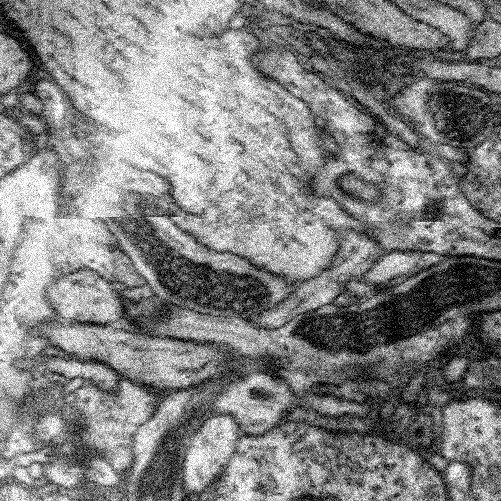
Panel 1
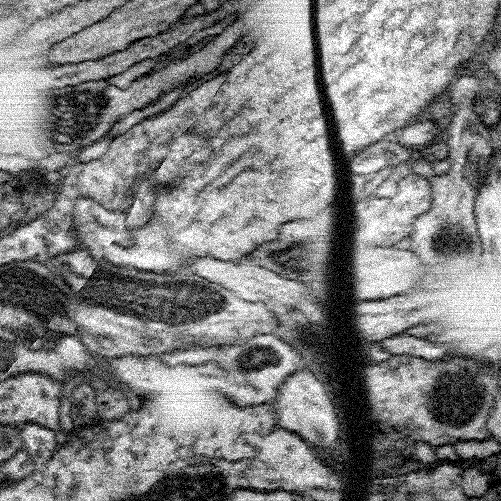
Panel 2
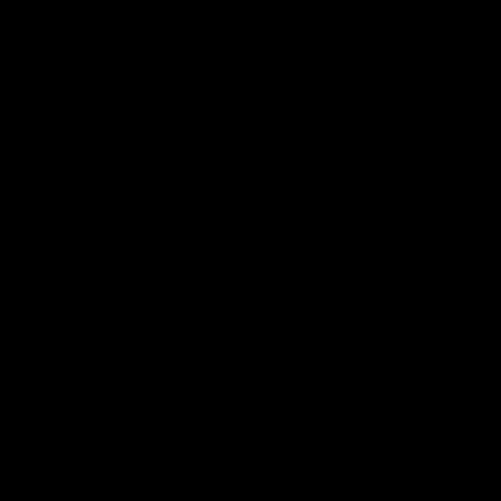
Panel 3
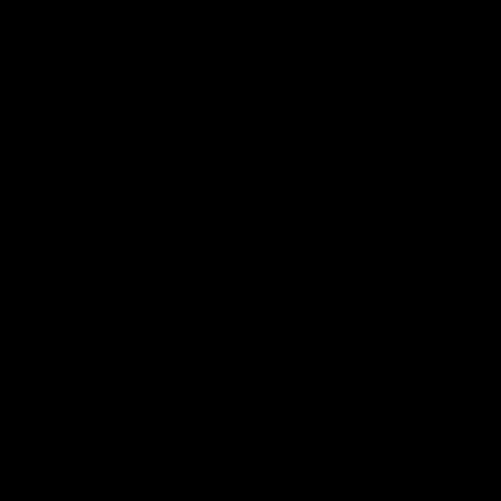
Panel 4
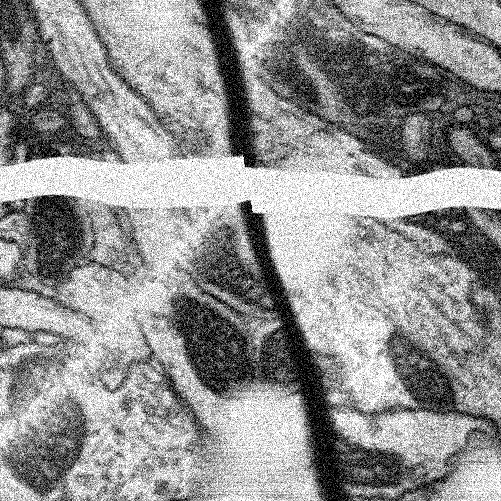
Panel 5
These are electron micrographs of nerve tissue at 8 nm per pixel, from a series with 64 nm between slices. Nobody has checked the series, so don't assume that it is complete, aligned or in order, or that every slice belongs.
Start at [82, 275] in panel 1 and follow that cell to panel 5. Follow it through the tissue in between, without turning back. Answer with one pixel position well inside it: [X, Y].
[97, 291]

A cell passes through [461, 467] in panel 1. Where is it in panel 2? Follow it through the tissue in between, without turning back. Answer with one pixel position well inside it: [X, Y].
[41, 444]

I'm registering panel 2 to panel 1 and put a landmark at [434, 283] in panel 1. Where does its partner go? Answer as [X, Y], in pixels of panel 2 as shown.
[46, 289]

